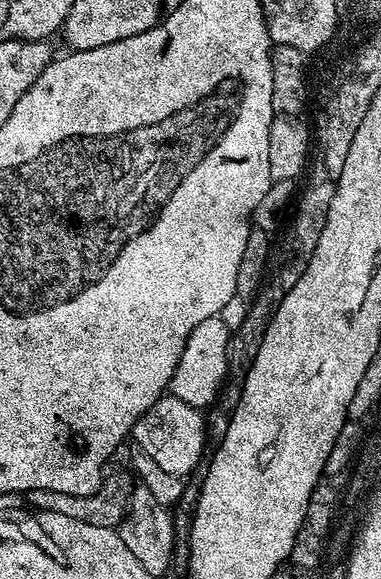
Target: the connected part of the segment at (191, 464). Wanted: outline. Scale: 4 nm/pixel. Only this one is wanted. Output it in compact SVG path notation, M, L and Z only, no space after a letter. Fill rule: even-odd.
M162 394L153 405L148 408L139 418L139 422L135 422L131 426L132 443L137 443L136 447L140 451L145 452L150 458L157 462L161 469L167 474L177 475L182 478L188 478L197 471L197 467L202 463L201 455L207 447L207 420L203 415L202 409L191 406L187 402L183 402L179 398L175 398L172 394Z

